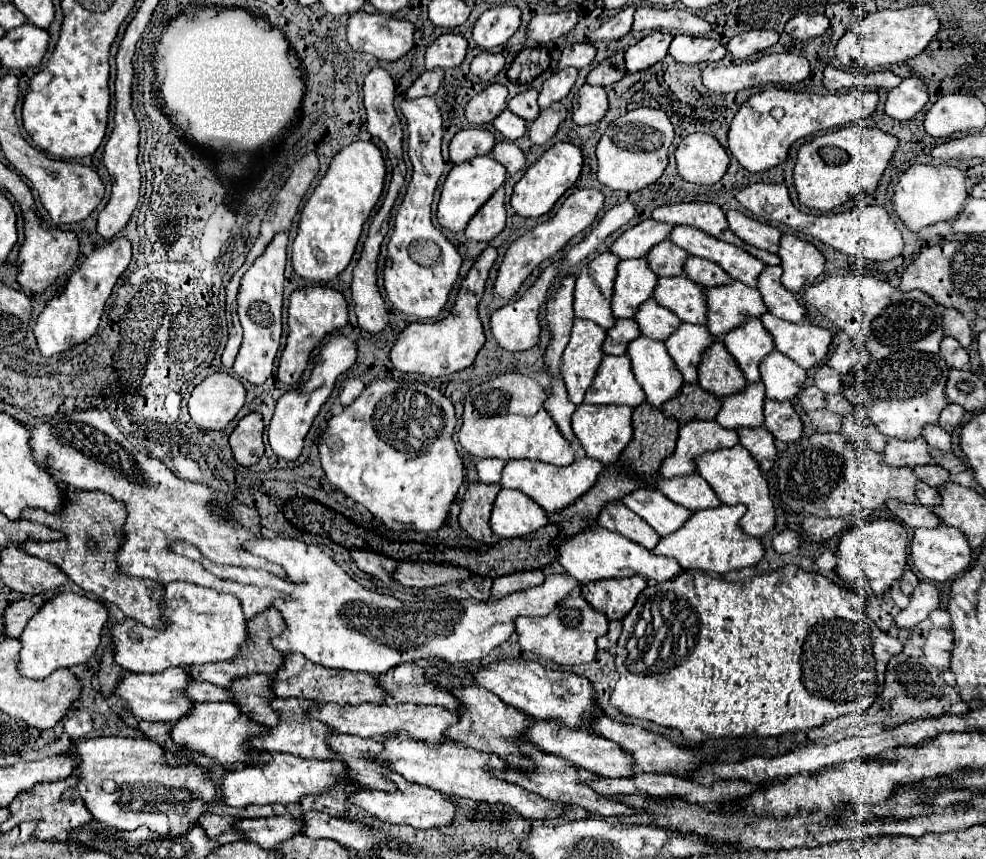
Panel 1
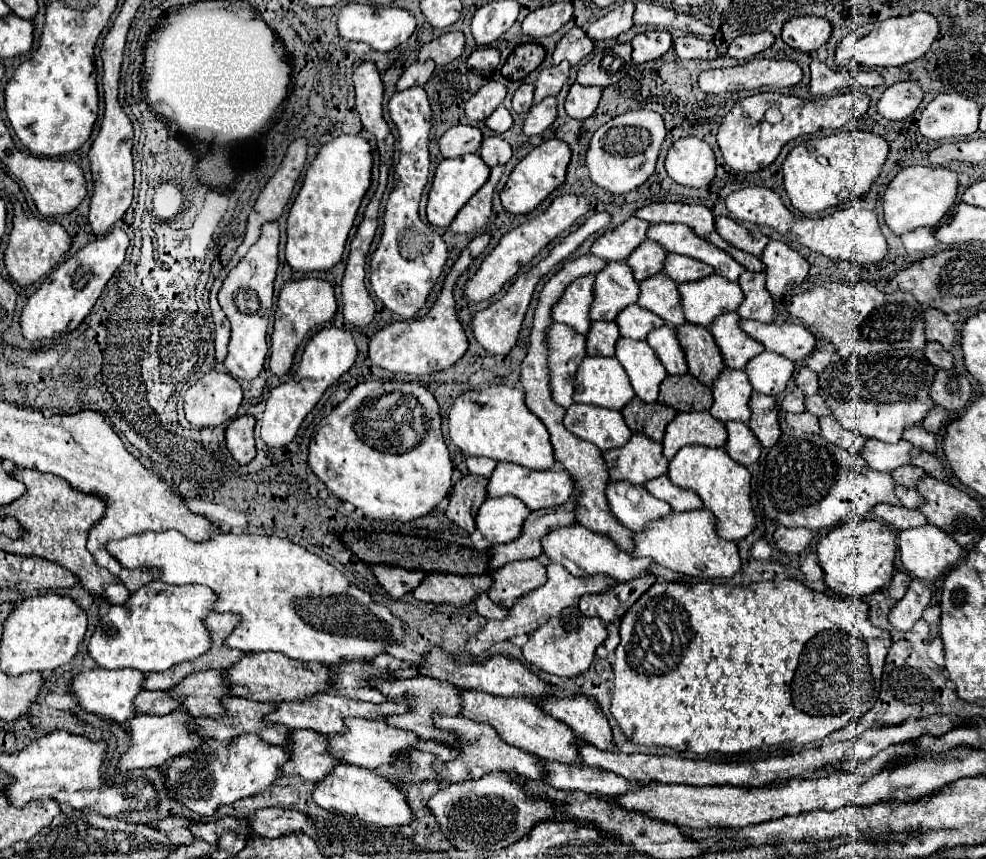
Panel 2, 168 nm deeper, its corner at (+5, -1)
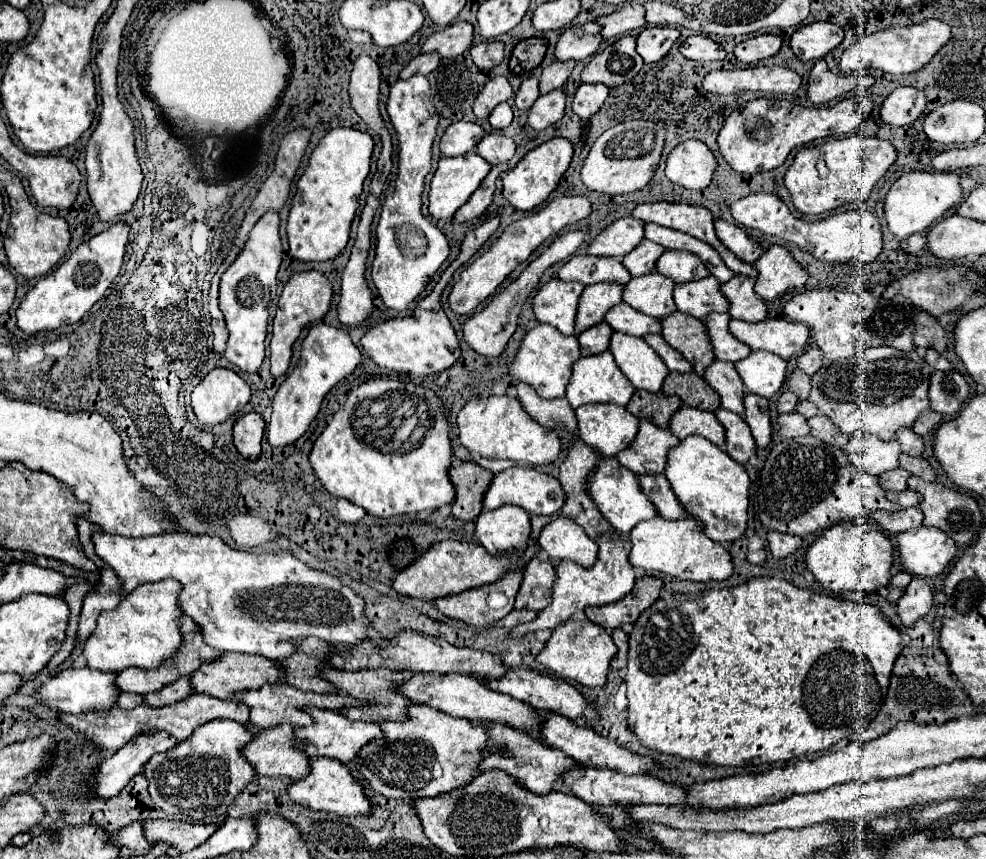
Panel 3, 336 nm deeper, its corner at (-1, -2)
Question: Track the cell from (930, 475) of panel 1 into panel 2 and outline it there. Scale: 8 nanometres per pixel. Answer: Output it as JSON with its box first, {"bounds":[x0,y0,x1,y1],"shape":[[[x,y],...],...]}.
{"bounds":[892,465,924,487],"shape":[[[906,465],[906,467],[898,467],[894,469],[892,473],[892,479],[896,485],[902,485],[902,487],[914,487],[914,483],[918,483],[918,477],[924,477],[924,471],[914,467],[914,465]]]}

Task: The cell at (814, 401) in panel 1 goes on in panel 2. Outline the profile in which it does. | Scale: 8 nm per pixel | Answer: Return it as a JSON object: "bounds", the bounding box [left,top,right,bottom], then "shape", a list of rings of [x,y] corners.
{"bounds":[780,387,806,413],"shape":[[[798,387],[792,389],[792,391],[782,399],[780,405],[782,405],[782,409],[788,411],[788,413],[802,413],[802,411],[806,411],[806,407],[804,407],[804,395],[802,395],[802,391],[798,391]]]}

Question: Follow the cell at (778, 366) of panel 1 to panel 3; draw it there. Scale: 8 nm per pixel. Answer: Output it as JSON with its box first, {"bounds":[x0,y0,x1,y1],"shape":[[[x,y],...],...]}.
{"bounds":[736,350,788,398],"shape":[[[756,350],[748,358],[736,362],[736,370],[748,392],[764,398],[772,398],[782,388],[786,368],[788,360],[764,350]]]}

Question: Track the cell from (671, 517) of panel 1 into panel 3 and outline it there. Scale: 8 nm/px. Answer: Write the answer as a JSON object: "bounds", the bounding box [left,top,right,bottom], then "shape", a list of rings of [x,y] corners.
{"bounds":[588,456,656,536],"shape":[[[604,456],[598,464],[598,468],[594,470],[594,474],[588,478],[588,492],[592,496],[592,500],[596,502],[598,510],[602,512],[602,516],[624,536],[628,536],[628,532],[644,520],[656,518],[656,508],[652,508],[652,502],[648,500],[648,496],[644,496],[644,492],[640,492],[640,484],[638,484],[638,476],[634,472],[630,472],[628,468],[624,468],[618,460]]]}

